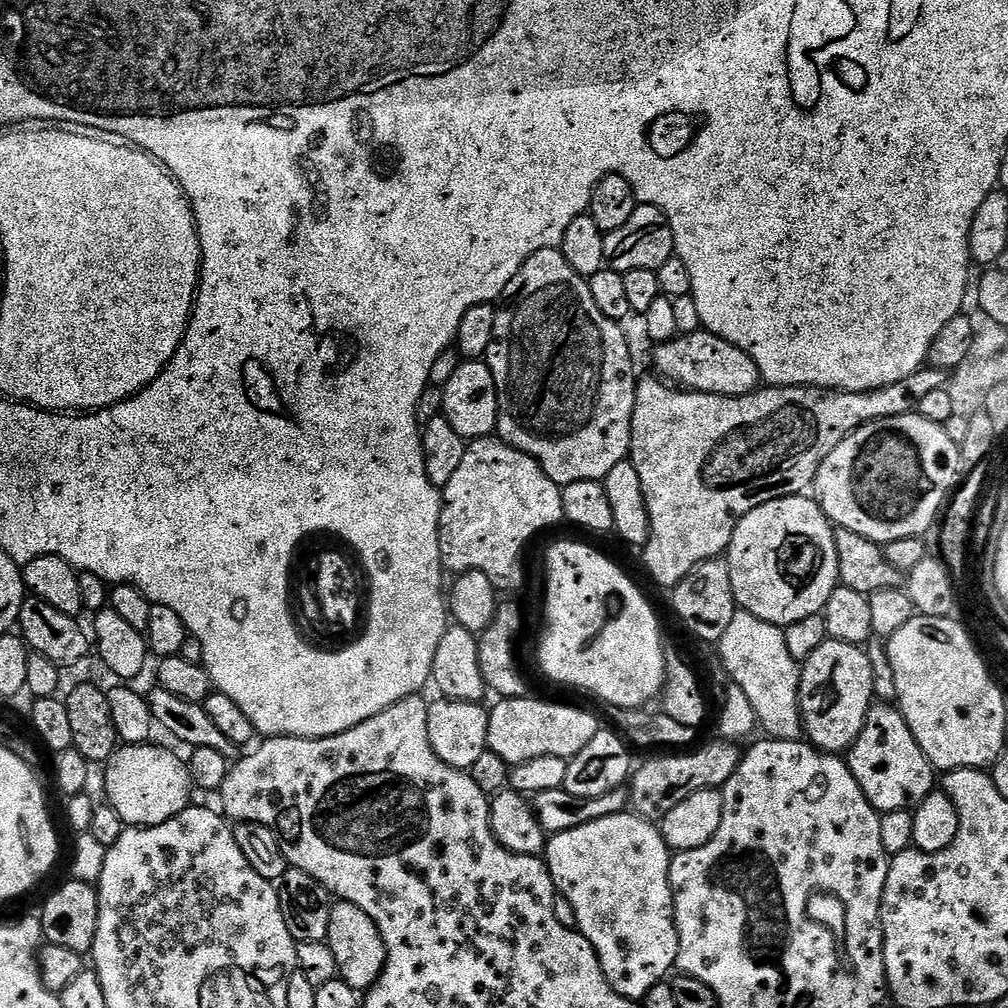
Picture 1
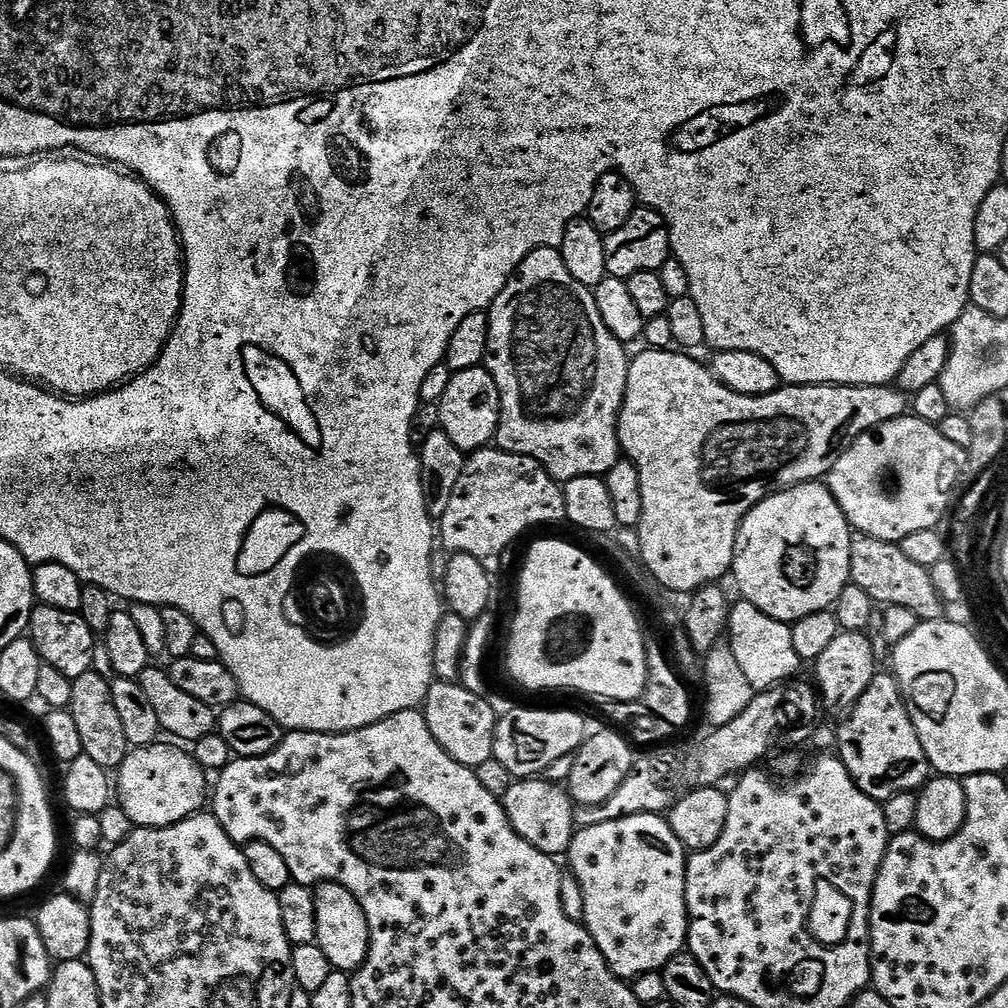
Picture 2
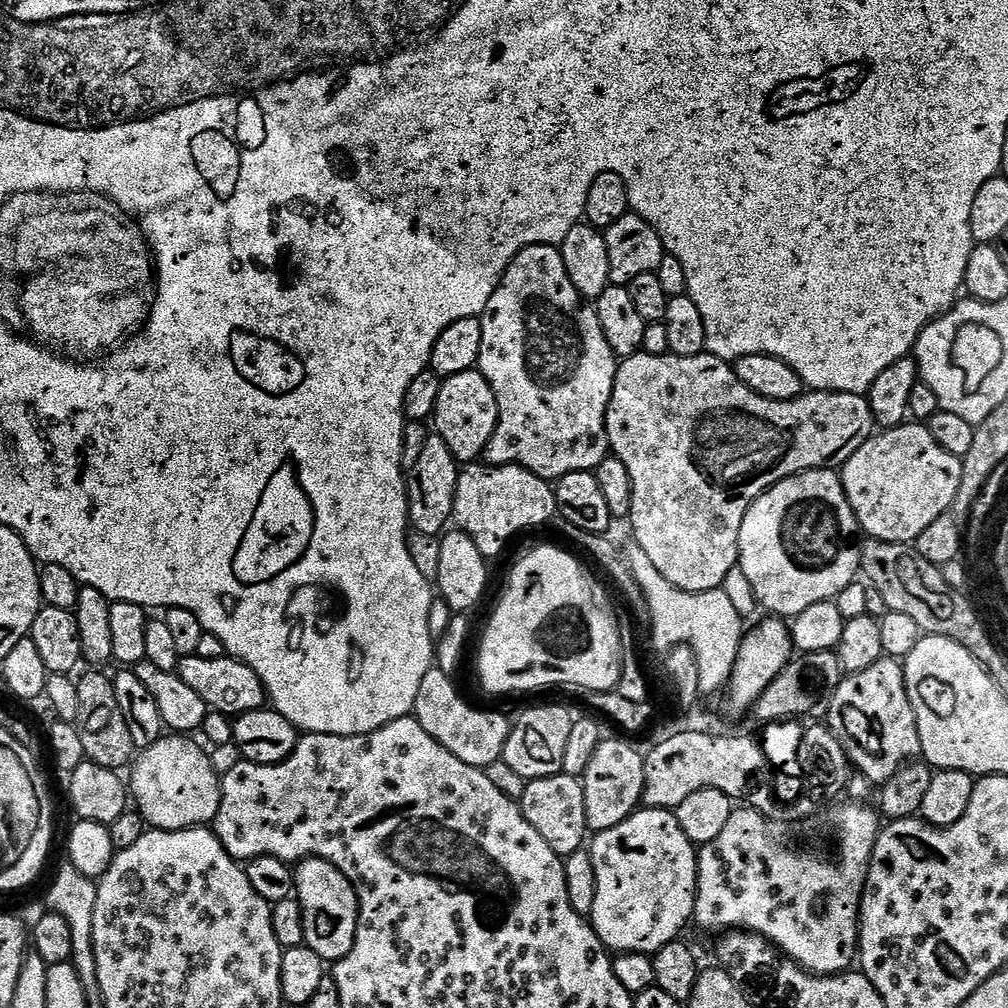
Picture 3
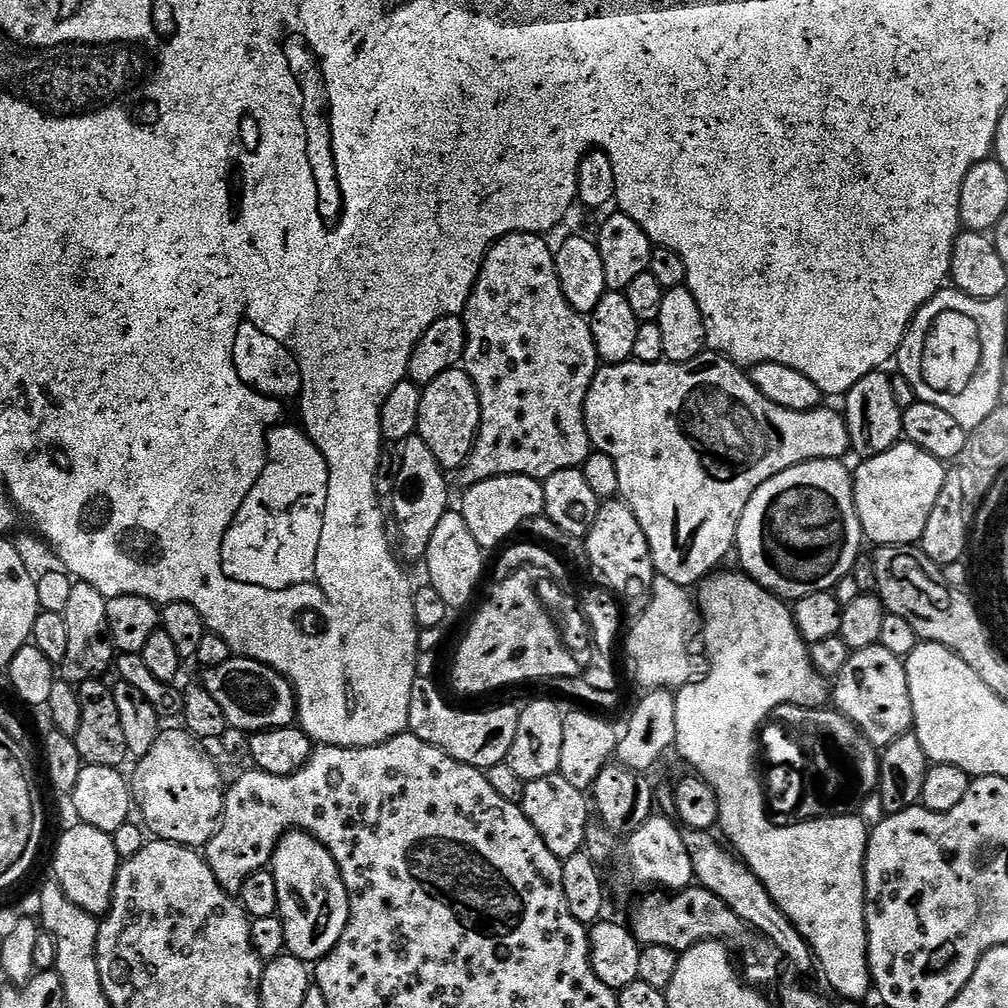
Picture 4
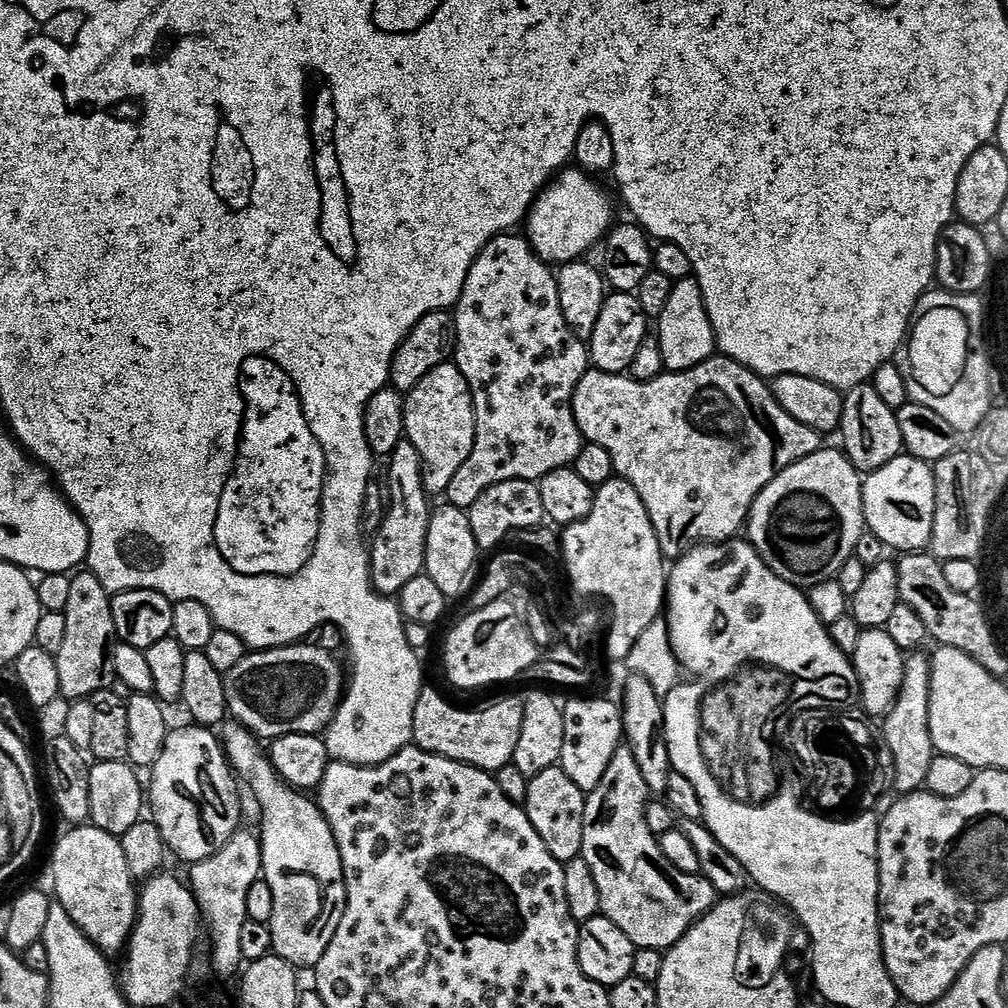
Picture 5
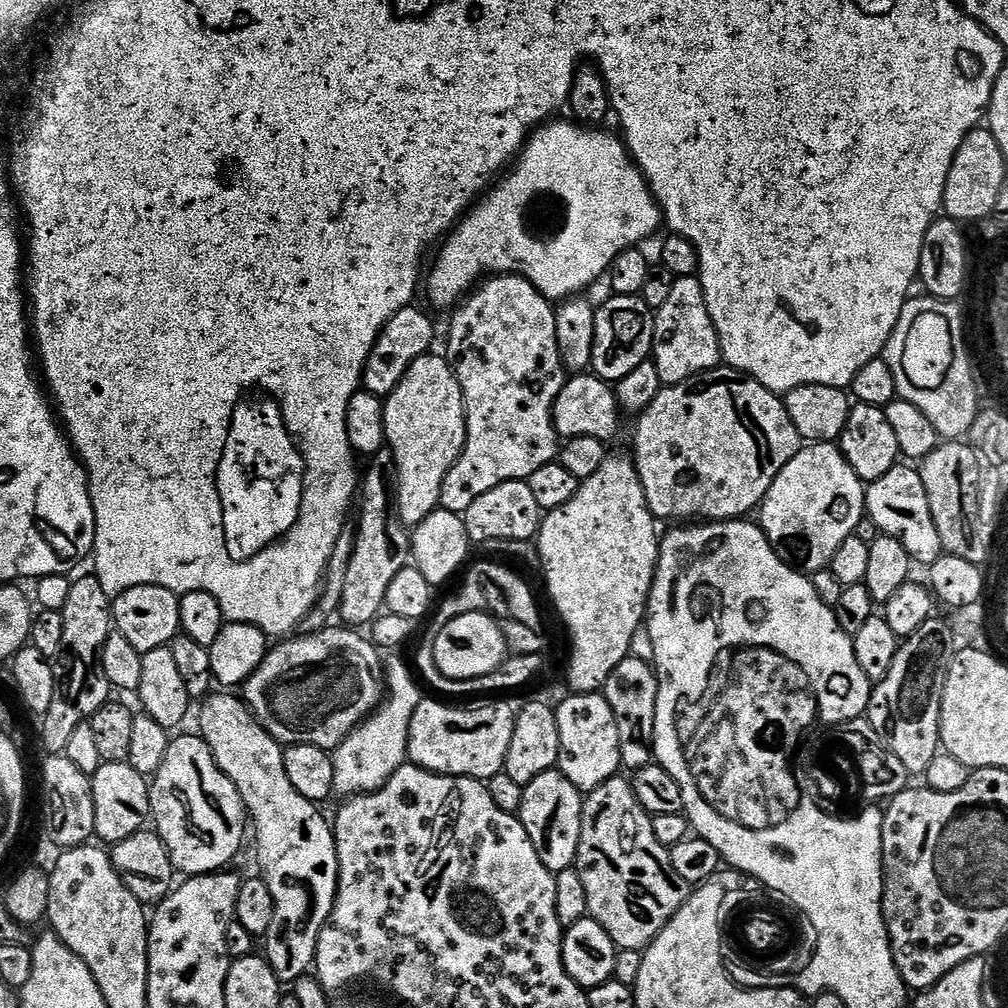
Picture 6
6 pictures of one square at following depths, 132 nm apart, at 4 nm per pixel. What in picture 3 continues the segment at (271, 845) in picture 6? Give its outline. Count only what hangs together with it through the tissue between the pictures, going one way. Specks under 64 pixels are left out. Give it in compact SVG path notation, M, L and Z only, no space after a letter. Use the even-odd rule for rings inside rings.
M304 858L295 865L294 898L302 906L302 926L306 947L314 950L325 962L346 958L358 939L356 927L360 917L360 900L351 882L330 862L319 858Z

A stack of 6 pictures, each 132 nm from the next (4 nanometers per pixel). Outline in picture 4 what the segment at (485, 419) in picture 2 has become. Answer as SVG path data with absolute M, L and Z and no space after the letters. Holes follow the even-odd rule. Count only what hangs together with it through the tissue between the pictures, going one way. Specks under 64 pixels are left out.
M457 366L434 378L434 382L423 385L423 390L422 410L416 427L418 435L424 439L426 446L430 446L441 468L463 469L480 432L480 399L474 382L463 367Z

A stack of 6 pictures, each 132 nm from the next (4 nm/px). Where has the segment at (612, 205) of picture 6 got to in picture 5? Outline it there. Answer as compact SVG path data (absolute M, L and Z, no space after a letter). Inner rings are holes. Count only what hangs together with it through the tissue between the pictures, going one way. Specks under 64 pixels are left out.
M569 166L532 203L526 221L526 239L536 257L545 264L573 264L575 260L587 257L587 252L607 237L614 224L612 200L595 182L591 175L579 167Z

